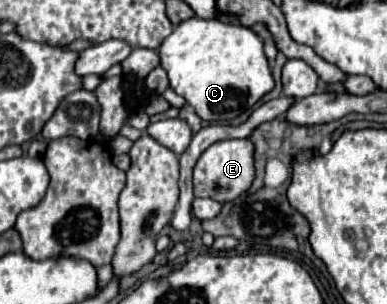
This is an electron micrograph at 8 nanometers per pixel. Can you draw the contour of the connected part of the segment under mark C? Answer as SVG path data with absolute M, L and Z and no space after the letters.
M190 18L174 26L172 34L160 46L160 64L168 72L170 88L180 94L206 122L230 122L242 112L254 108L254 104L274 88L274 78L262 48L262 40L246 26L224 24L216 18Z

